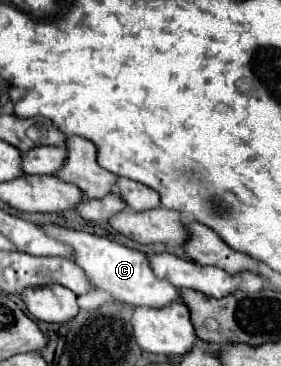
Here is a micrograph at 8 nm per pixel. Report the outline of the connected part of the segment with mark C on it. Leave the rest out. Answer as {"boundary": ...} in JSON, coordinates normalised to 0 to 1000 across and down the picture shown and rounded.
{"boundary":[[[157,617],[164,634],[235,667],[249,667],[263,678],[263,716],[306,743],[306,754],[327,765],[327,776],[384,803],[399,803],[413,820],[441,825],[441,831],[470,831],[470,836],[534,836],[534,842],[577,842],[577,836],[598,836],[626,820],[648,820],[641,809],[641,792],[619,781],[619,776],[598,776],[598,765],[569,765],[548,743],[541,743],[541,727],[527,721],[527,699],[491,689],[491,683],[470,683],[470,678],[448,678],[420,661],[399,661],[384,650],[363,650],[363,645],[342,645],[342,639],[313,639],[299,628],[256,628],[256,623],[214,623],[214,617]]]}

